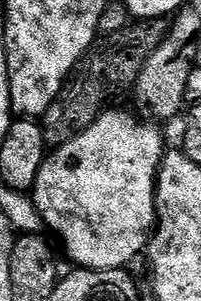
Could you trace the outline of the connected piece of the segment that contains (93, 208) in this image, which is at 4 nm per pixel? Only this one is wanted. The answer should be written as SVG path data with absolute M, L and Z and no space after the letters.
M107 109L101 116L96 119L90 127L84 132L80 132L80 136L76 136L76 140L72 140L68 144L57 147L53 152L47 153L46 160L43 162L38 179L32 191L32 197L36 208L40 212L45 229L51 230L56 237L62 241L62 246L66 249L68 257L74 261L75 267L84 270L121 270L129 267L130 261L137 256L138 253L145 251L148 246L148 239L151 237L152 231L156 226L156 200L154 199L154 189L158 183L158 169L162 163L163 154L167 153L168 146L162 143L162 134L157 130L155 123L150 120L143 120L141 117L133 118L130 114L125 114L122 110Z

